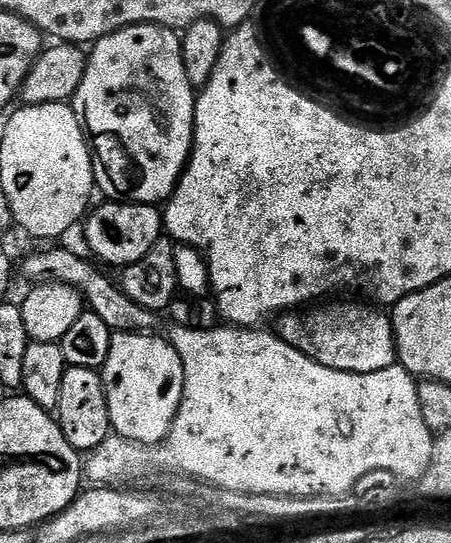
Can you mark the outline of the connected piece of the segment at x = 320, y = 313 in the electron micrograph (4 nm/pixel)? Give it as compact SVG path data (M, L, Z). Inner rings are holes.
M365 304L337 305L323 309L284 312L275 331L289 346L332 370L370 374L397 363L397 345L392 318L380 308ZM385 313L385 314L384 314Z

